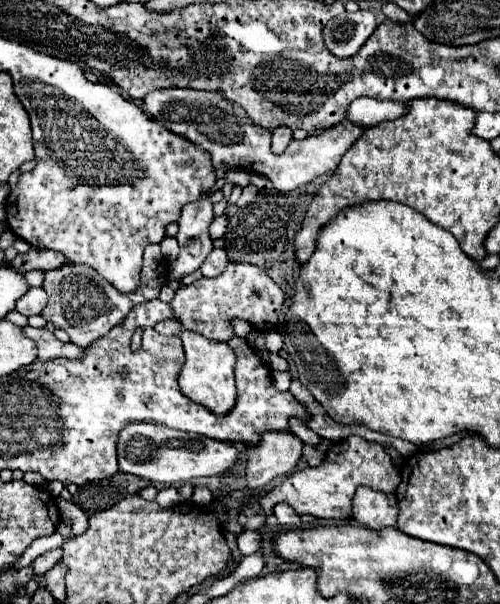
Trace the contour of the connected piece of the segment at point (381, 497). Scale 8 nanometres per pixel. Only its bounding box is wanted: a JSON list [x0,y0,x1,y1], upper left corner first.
[352,488,398,530]

